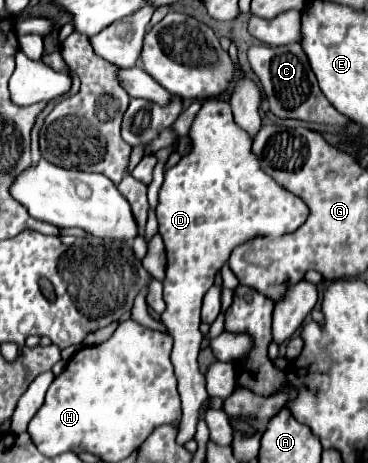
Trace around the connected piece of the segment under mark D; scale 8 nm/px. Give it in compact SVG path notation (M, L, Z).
M217 96L203 100L191 124L189 138L191 152L165 172L155 208L159 234L167 250L163 280L163 300L167 308L161 314L161 322L175 338L171 362L175 366L183 410L181 430L177 434L177 444L181 446L195 436L199 408L209 398L197 368L197 354L203 340L199 332L201 300L213 286L215 274L229 260L233 248L257 236L273 238L295 232L309 216L309 208L303 200L261 172L259 158L251 150L253 136L235 124L227 100Z

